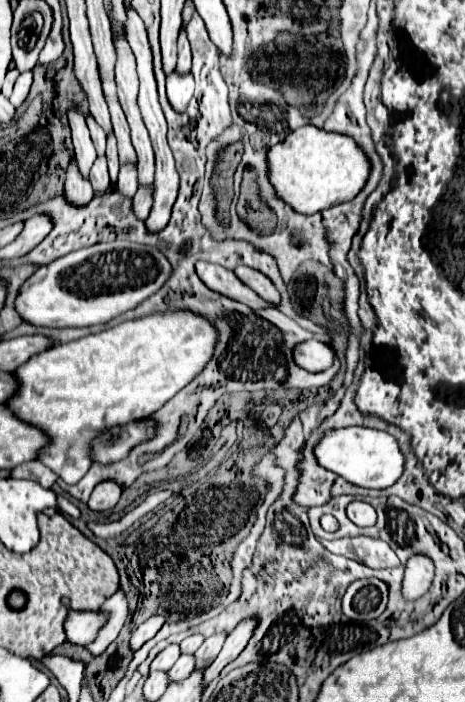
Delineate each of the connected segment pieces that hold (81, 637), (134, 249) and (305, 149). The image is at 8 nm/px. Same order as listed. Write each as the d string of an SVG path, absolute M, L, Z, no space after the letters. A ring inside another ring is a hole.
M71 610L65 620L65 632L67 632L67 638L71 644L85 646L97 636L97 630L103 624L105 624L103 612L75 612L75 610Z
M121 240L95 244L37 268L21 286L15 308L23 322L43 328L107 324L155 294L169 276L171 264L157 248Z
M303 126L267 150L267 176L277 198L295 212L309 216L353 200L369 178L369 158L349 136Z

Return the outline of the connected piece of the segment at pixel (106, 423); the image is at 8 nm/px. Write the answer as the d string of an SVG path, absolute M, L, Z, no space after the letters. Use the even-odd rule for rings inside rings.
M179 310L171 314L151 314L137 320L121 322L99 334L51 346L21 364L13 376L17 378L17 392L5 404L25 424L39 428L49 436L45 450L37 452L37 460L51 468L63 482L77 484L91 468L91 444L97 436L113 426L123 426L157 412L181 388L185 388L209 362L217 342L217 332L199 314Z

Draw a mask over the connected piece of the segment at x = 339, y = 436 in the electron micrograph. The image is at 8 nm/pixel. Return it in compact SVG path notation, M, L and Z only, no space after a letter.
M349 426L349 428L325 432L323 438L315 444L315 458L323 468L363 488L393 486L401 478L403 464L405 464L399 444L391 434L375 428L363 428L363 426Z

